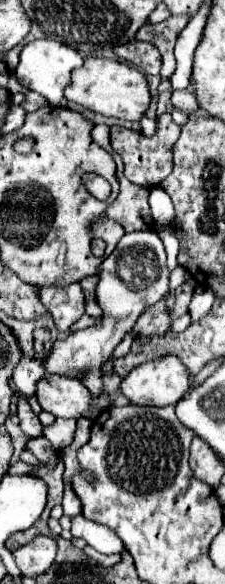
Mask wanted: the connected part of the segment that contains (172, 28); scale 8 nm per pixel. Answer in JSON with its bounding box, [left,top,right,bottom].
[137,16,189,72]

